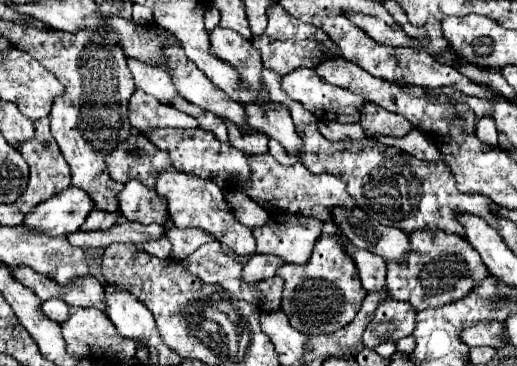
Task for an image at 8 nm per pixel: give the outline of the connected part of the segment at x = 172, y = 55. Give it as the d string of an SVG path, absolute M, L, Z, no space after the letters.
M180 46L168 48L168 64L172 64L172 82L176 84L176 90L182 98L188 102L200 106L202 110L214 112L220 118L232 120L240 128L248 128L246 114L236 100L228 100L220 88L216 88L198 68L192 64Z

